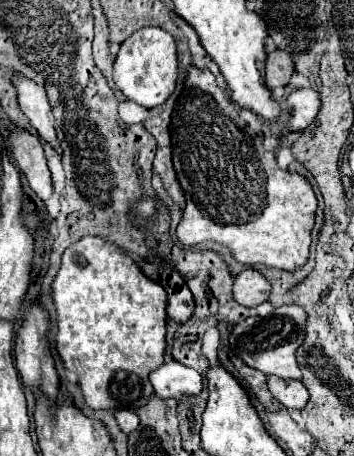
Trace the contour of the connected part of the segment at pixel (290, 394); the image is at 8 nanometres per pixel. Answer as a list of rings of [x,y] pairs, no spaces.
[[[268,376],[268,390],[286,408],[302,410],[308,402],[308,390],[300,380],[282,380],[278,376]]]

